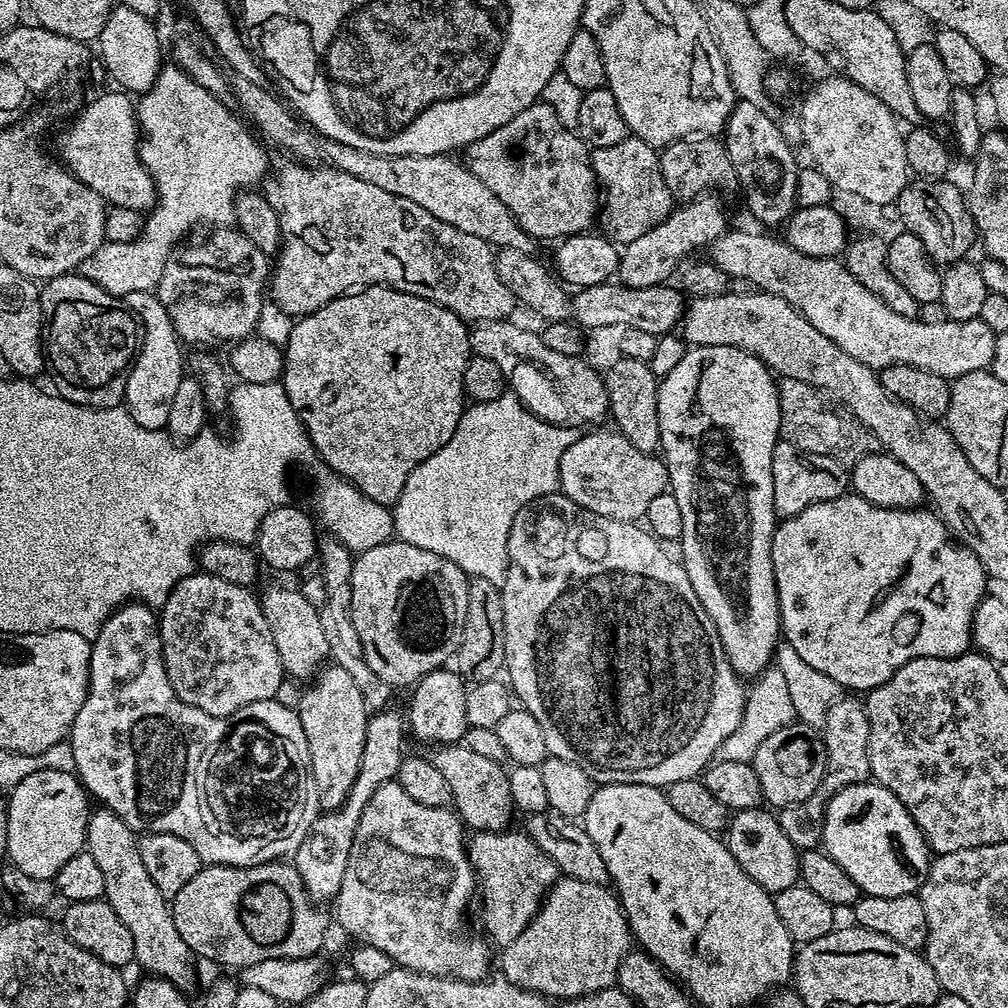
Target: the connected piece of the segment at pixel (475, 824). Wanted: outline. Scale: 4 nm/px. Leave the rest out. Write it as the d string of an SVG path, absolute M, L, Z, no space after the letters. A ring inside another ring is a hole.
M467 743L446 744L435 749L430 759L450 782L454 811L469 829L476 832L502 832L509 827L514 813L508 772L492 756L467 748Z

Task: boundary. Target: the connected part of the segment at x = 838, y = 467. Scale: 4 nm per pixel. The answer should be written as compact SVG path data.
M779 439L772 455L772 477L774 478L774 506L777 517L802 514L806 506L814 502L826 502L830 498L845 495L850 488L850 472L844 464L823 454L806 453Z

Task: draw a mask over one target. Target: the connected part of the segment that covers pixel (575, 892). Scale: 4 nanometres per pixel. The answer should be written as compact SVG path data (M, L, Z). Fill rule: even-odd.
M560 878L553 884L544 897L536 917L526 926L526 930L522 930L522 934L518 934L518 938L514 938L514 942L503 945L501 954L498 956L499 971L507 977L510 982L514 982L519 988L525 988L531 992L539 992L541 996L547 996L555 1001L572 1000L576 996L589 996L591 992L597 992L603 988L611 988L616 984L616 975L618 974L618 966L622 962L622 958L630 950L630 929L628 926L628 918L624 915L624 907L620 904L620 898L608 884L595 884L594 882L582 882L578 878Z

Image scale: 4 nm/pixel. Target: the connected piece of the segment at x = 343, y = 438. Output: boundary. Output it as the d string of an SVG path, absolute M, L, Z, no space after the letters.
M365 286L359 290L353 290L347 296L340 296L336 300L326 302L326 306L314 310L308 316L299 317L293 324L296 325L288 332L288 348L286 344L283 349L282 383L294 410L304 423L304 431L312 440L315 455L317 457L320 455L328 463L327 467L331 471L342 477L343 480L350 481L359 492L366 494L374 502L385 506L395 505L413 470L422 462L426 462L426 458L430 458L430 454L442 450L442 446L446 446L446 442L450 442L454 430L458 430L458 422L466 407L464 394L466 366L474 355L469 325L461 316L454 314L449 308L438 302L430 302L426 298L418 298L409 292L387 286Z

